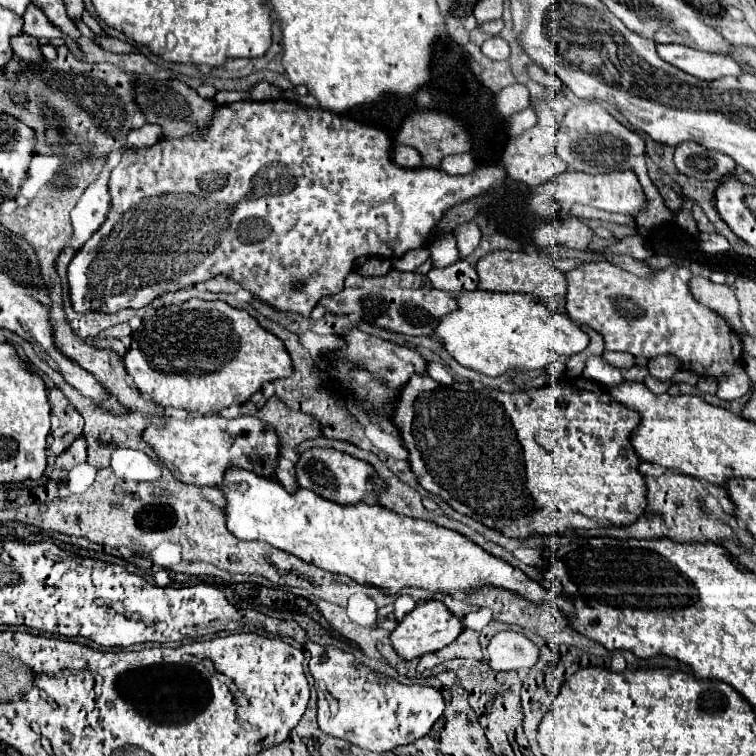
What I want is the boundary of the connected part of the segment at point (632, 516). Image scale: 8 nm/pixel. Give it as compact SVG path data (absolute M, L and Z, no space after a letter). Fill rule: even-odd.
M412 376L410 382L402 388L402 394L398 398L398 404L394 408L394 422L402 432L404 446L410 452L410 466L416 474L422 488L428 492L440 496L448 506L452 506L456 512L474 518L476 522L502 532L508 538L524 540L528 536L562 536L566 530L590 530L590 528L608 528L608 526L628 526L638 520L638 516L646 510L646 482L640 474L638 466L642 464L642 458L634 452L630 444L630 436L634 428L640 424L638 412L626 408L624 404L618 404L608 392L608 386L584 378L574 376L562 380L558 386L544 386L544 388L532 388L526 392L500 392L500 390L488 390L488 388L474 388L472 384L460 384L454 382L452 386L442 386L434 382L428 376Z

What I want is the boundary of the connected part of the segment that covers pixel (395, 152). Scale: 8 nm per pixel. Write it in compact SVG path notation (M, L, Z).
M396 142L392 144L392 160L394 160L394 164L398 164L402 168L420 168L422 166L418 150L404 146L404 144L396 144Z

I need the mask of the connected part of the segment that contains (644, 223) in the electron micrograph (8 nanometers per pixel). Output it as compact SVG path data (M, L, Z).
M584 102L572 106L564 122L560 124L558 130L558 144L556 144L556 154L568 164L568 170L582 170L588 174L602 174L602 172L618 172L618 170L632 170L636 172L646 196L648 196L648 206L644 212L636 216L636 232L646 234L658 224L672 222L672 212L666 208L664 198L652 184L646 162L644 162L644 138L632 130L628 130L624 124L620 124L608 110L604 110L598 102Z

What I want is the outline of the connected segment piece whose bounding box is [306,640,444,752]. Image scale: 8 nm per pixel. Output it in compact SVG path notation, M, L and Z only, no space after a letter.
M306 640L306 650L312 654L308 666L316 680L318 726L330 736L344 738L372 752L388 752L426 736L444 712L442 694L430 686L400 684L390 676L358 664L350 652L334 646L320 646Z

